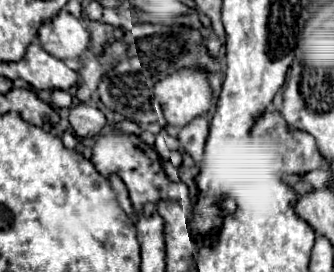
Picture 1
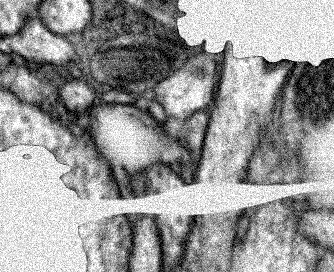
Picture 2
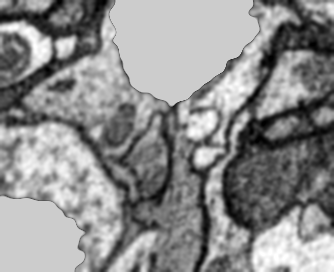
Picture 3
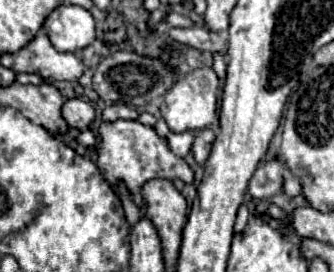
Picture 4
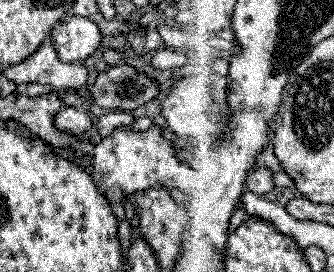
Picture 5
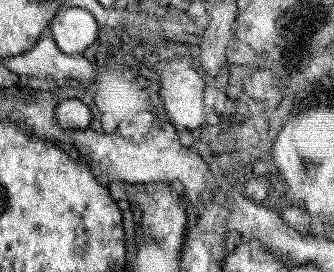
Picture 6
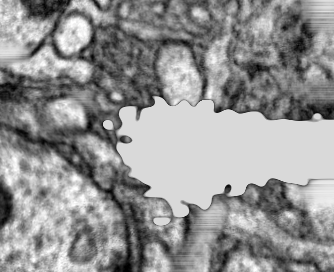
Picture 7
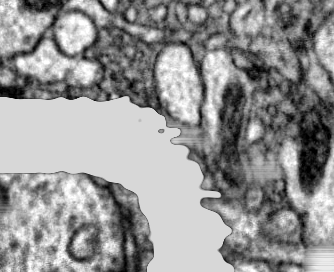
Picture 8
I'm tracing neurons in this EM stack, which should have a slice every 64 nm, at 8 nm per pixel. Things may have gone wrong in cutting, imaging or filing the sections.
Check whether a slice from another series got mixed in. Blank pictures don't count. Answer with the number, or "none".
3

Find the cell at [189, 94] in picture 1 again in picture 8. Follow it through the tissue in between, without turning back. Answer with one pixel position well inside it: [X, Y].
[180, 91]

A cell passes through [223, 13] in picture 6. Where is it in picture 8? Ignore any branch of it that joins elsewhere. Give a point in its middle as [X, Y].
[228, 107]

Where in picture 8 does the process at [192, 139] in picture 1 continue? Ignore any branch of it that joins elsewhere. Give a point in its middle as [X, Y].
[255, 131]

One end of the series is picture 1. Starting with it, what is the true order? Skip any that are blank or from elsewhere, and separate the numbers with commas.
1, 2, 4, 5, 6, 7, 8

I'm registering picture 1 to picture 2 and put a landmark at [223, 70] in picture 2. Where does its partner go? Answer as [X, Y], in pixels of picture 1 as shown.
[225, 70]

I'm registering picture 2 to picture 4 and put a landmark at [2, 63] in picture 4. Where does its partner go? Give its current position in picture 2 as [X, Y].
[0, 48]

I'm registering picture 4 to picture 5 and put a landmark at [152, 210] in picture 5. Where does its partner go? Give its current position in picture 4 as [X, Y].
[156, 200]

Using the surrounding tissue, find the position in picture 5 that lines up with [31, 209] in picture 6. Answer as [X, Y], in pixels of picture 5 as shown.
[32, 218]

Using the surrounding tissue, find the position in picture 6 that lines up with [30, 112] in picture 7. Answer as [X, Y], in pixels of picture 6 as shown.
[40, 116]

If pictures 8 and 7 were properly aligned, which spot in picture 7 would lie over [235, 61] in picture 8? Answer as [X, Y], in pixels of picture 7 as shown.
[237, 60]

